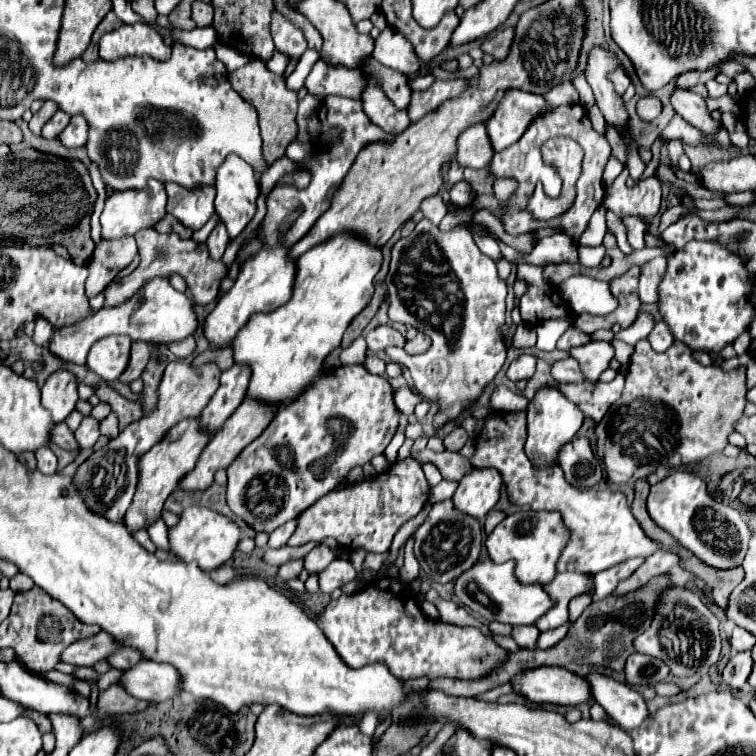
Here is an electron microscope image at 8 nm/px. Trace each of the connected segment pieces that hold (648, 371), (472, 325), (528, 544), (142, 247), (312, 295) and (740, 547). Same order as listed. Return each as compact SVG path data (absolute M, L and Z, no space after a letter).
M640 340L636 344L636 350L630 358L630 364L628 364L628 372L626 372L626 388L620 396L620 400L616 404L612 404L608 408L608 412L604 414L604 418L596 424L596 448L598 448L598 456L600 460L604 462L606 466L606 476L610 482L614 484L626 484L626 482L634 482L638 478L644 478L648 474L652 474L660 464L668 466L668 468L678 468L678 466L684 466L684 464L696 464L696 462L702 462L704 458L708 458L710 454L716 454L716 452L724 452L724 448L728 446L728 436L734 432L734 422L738 422L738 418L742 416L744 412L744 406L746 406L746 400L744 400L744 394L746 394L746 368L740 366L736 370L722 370L722 368L716 368L716 366L702 366L698 364L692 356L690 356L690 350L688 346L684 346L684 342L676 340L666 352L656 352L648 340Z
M422 218L408 238L394 244L386 286L390 320L416 324L432 340L432 348L420 356L409 356L396 347L385 352L392 361L408 366L414 388L438 406L432 428L440 432L482 396L506 360L502 340L506 284L498 278L494 260L478 250L468 230L442 232Z
M518 510L508 514L492 534L486 538L488 556L494 562L516 560L516 578L524 584L548 584L558 574L556 564L570 540L570 530L564 526L564 520L558 512L546 510Z
M154 228L140 230L140 234L136 234L136 242L138 242L140 258L142 258L140 266L130 276L124 276L118 282L108 284L104 306L116 306L116 302L128 300L132 294L136 294L140 290L140 286L146 280L150 280L154 276L168 278L172 272L178 272L180 276L184 276L196 304L210 304L212 300L216 300L216 296L220 292L220 282L228 276L228 266L222 260L214 262L206 250L200 250L198 242L184 240L178 234L160 234Z
M338 234L326 240L324 244L314 246L306 254L302 254L296 260L296 278L294 278L292 298L272 312L254 314L232 342L234 364L248 366L252 372L246 396L266 402L268 406L276 410L290 406L308 388L308 384L320 374L324 358L334 348L340 346L340 340L342 340L344 330L348 328L348 322L352 322L352 318L360 314L362 308L370 302L374 294L372 280L376 272L380 270L380 264L382 264L380 248L374 248L352 234Z
M676 470L662 482L654 484L648 496L648 514L660 528L682 542L684 548L704 560L704 564L720 570L730 570L742 564L750 540L746 522L740 512L714 502L706 492L706 482L694 472Z

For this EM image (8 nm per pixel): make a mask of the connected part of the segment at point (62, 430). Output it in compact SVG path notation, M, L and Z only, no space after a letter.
M60 422L58 426L54 426L52 430L52 442L58 444L60 448L66 448L66 450L78 450L78 442L74 438L74 432L66 426L66 422Z

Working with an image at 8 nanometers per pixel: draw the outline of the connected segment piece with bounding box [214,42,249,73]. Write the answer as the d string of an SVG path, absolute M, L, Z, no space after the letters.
M219 42L215 44L214 50L218 60L223 62L226 66L228 73L232 73L238 68L246 65L249 60L247 56L244 56L241 52L238 52L235 48L226 46L226 44L220 44Z

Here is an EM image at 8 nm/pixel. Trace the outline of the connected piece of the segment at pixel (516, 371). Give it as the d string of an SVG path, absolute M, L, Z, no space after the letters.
M522 354L520 358L516 358L510 368L508 368L508 378L512 382L518 382L518 380L524 380L524 378L532 378L534 372L536 372L536 362L538 358L532 356L532 354Z

